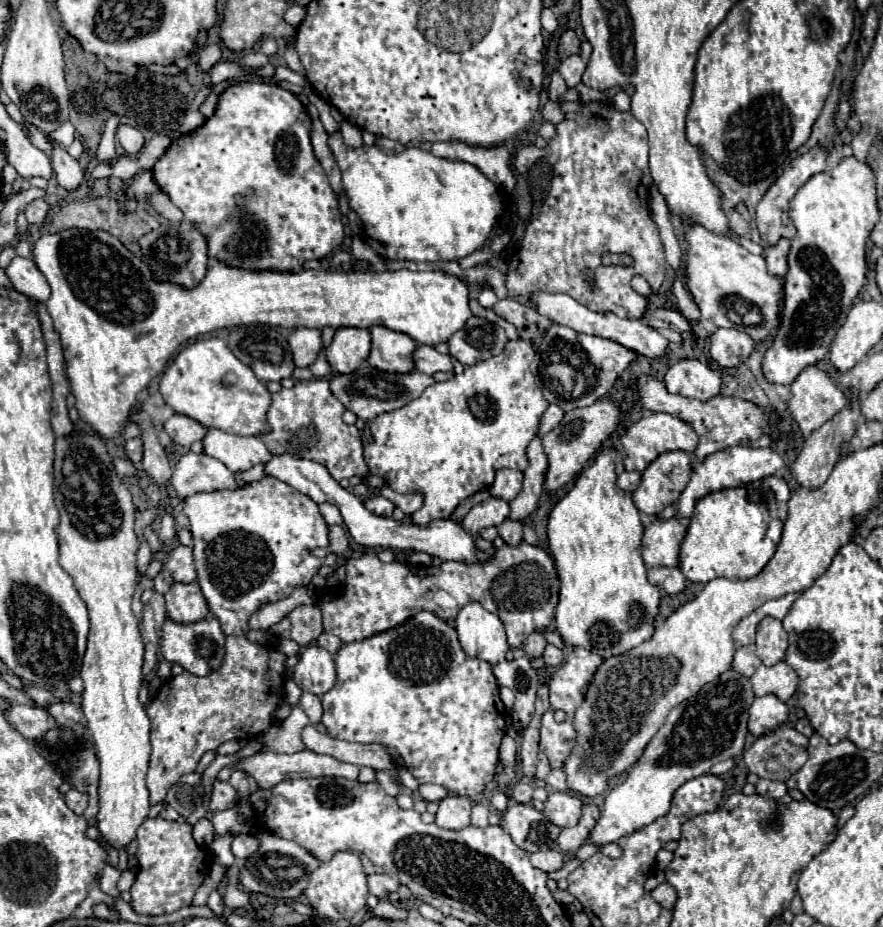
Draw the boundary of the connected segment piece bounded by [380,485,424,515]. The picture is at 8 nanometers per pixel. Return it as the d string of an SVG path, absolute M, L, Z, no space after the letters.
M384 485L384 487L380 489L380 493L382 493L384 497L388 497L396 507L400 507L400 509L404 511L404 515L412 515L412 513L418 511L418 509L422 507L422 503L424 503L424 495L422 495L422 493L406 493L406 495L402 495L402 493L392 491L388 485Z

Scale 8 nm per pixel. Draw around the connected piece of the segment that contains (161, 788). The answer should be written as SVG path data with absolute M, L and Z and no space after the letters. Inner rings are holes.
M226 637L226 655L220 669L206 677L184 671L160 687L162 691L146 707L152 721L152 757L146 777L152 805L162 801L182 775L192 773L206 751L216 751L224 741L257 738L264 732L264 723L272 725L272 713L282 699L284 663L286 655L276 647L268 649L268 645L252 643L246 637ZM268 699L276 701L266 705Z

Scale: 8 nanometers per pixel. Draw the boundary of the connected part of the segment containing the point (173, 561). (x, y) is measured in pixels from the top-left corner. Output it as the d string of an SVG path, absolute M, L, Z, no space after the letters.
M176 545L168 553L168 557L164 559L164 569L168 569L172 573L174 581L180 581L180 583L196 581L196 567L194 567L192 549L186 545Z

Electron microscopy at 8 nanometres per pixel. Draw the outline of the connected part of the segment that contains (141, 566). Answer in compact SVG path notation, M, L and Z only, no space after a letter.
M142 541L140 549L138 549L138 575L142 575L146 571L146 565L152 561L152 551L148 547L146 541Z

